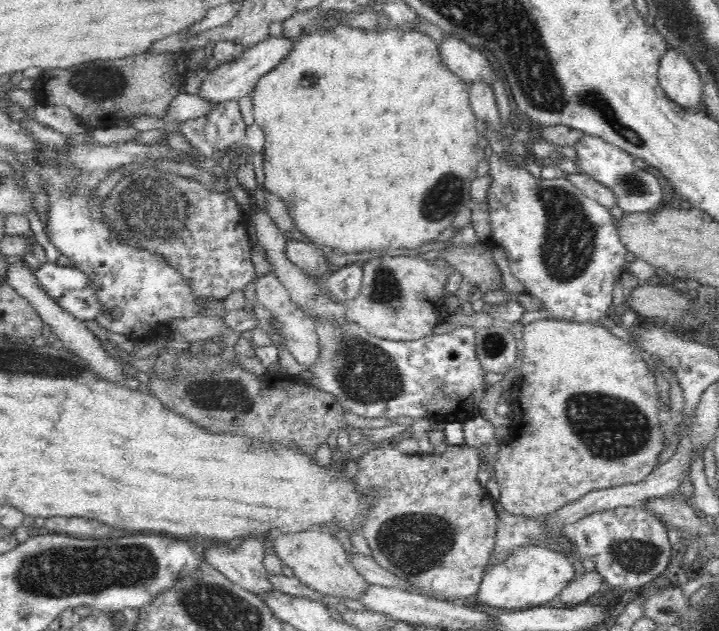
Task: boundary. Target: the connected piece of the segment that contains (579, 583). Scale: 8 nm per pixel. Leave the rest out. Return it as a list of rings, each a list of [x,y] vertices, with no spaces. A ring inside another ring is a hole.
[[[584,570],[578,578],[574,579],[570,586],[567,586],[561,593],[557,596],[556,600],[553,602],[548,601],[544,604],[546,607],[561,606],[561,605],[576,605],[584,603],[600,590],[600,586],[604,584],[602,576],[596,571]]]

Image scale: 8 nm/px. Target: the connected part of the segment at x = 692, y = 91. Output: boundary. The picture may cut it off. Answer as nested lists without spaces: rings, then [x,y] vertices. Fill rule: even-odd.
[[[668,48],[660,58],[657,75],[672,101],[688,108],[702,107],[701,74],[684,51]]]

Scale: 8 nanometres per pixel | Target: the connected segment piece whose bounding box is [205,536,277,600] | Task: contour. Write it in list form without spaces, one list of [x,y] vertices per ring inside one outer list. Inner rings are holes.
[[[266,536],[250,538],[233,551],[225,546],[212,546],[205,553],[208,562],[222,572],[224,576],[227,576],[234,584],[250,594],[259,596],[261,600],[265,600],[268,595],[277,591],[270,580],[270,574],[262,563],[265,539]]]

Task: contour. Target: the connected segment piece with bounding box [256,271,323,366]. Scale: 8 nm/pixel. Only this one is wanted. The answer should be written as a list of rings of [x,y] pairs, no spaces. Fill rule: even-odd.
[[[272,271],[264,274],[256,282],[256,297],[258,304],[270,310],[274,320],[280,325],[281,332],[287,341],[287,348],[299,364],[313,366],[316,361],[319,361],[323,346],[320,344],[316,323],[302,309],[295,306],[286,288]]]

